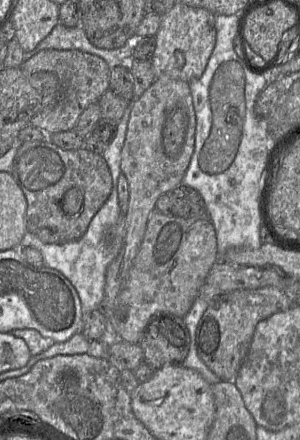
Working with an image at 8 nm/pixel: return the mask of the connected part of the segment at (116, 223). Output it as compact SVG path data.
M130 102L117 123L117 134L112 142L107 144L102 154L108 164L112 176L113 188L110 196L92 218L86 233L78 240L64 244L50 244L42 242L34 233L26 232L18 248L33 247L38 249L44 258L44 266L61 272L75 287L82 311L89 314L100 310L104 298L106 270L109 264L120 253L126 235L125 215L122 214L118 203L117 184L121 171L121 152L123 148L123 134L128 125L133 102Z

